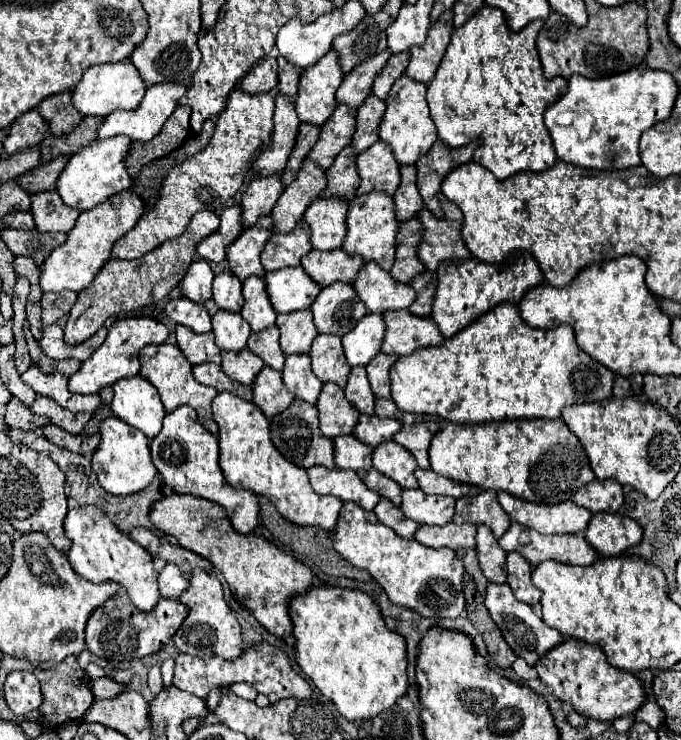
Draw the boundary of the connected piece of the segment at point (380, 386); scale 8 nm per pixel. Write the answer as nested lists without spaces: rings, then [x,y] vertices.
[[[378,353],[368,365],[368,379],[372,385],[372,391],[376,397],[390,397],[390,377],[388,371],[390,367],[398,361],[398,355],[388,355],[388,353]]]

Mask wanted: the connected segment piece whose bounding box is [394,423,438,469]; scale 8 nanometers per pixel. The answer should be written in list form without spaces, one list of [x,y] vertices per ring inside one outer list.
[[[416,423],[416,425],[404,425],[396,435],[394,441],[402,447],[406,447],[418,461],[420,467],[430,467],[428,461],[428,447],[430,447],[430,439],[434,437],[434,429],[438,427],[436,423]]]

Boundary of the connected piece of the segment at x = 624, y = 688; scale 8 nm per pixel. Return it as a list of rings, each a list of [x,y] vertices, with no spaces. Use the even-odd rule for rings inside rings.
[[[566,639],[564,643],[544,653],[544,657],[536,661],[534,669],[542,683],[548,685],[560,701],[570,703],[572,709],[586,719],[614,721],[634,713],[646,699],[642,681],[638,677],[624,673],[622,669],[612,669],[612,665],[608,665],[604,659],[604,653],[600,653],[596,645],[588,645],[584,641]]]

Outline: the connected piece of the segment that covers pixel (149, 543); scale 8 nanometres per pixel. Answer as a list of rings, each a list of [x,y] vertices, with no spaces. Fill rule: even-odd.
[[[136,527],[136,529],[132,529],[128,535],[130,535],[130,539],[134,539],[136,543],[140,543],[140,545],[142,545],[146,551],[150,551],[152,555],[158,553],[160,539],[158,539],[150,529],[146,529],[146,527]]]

